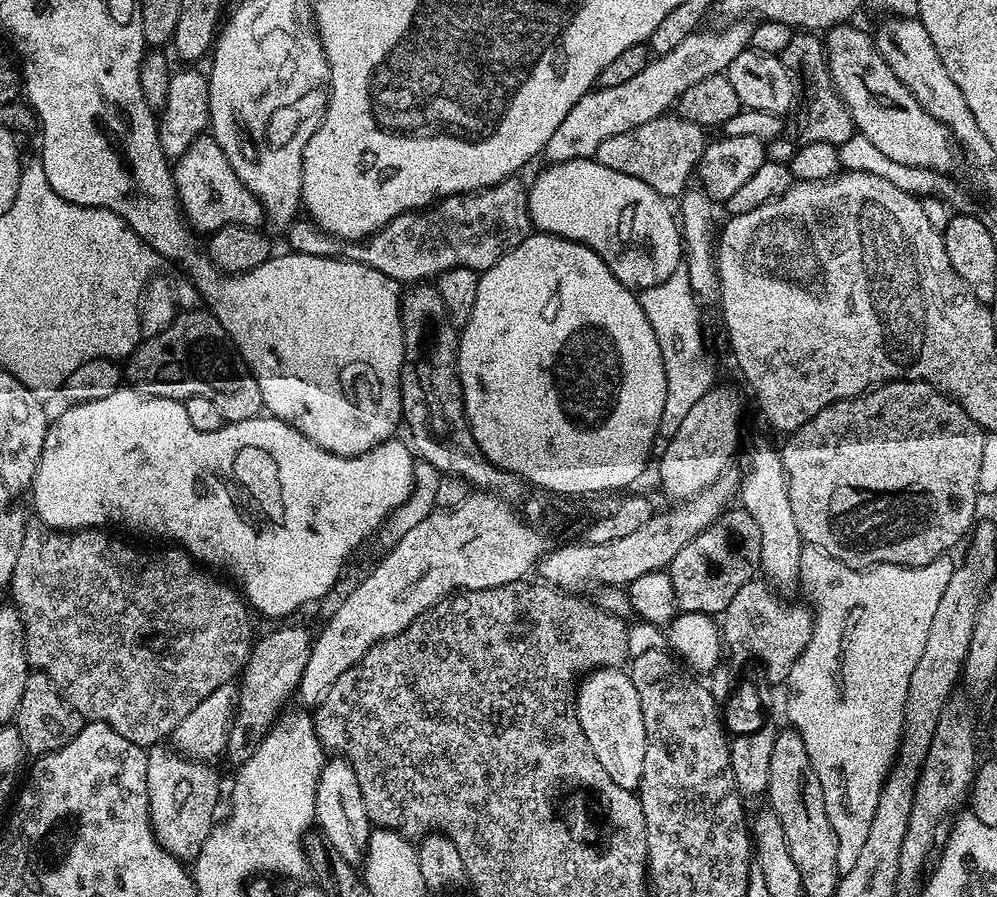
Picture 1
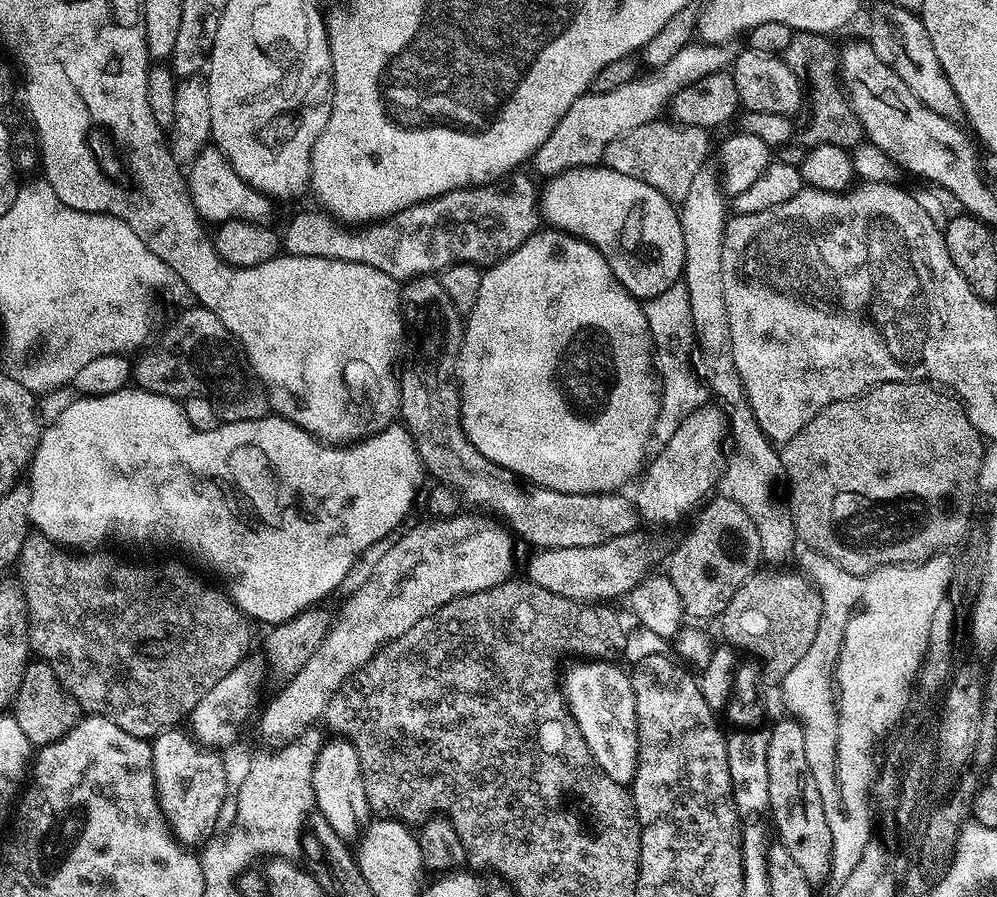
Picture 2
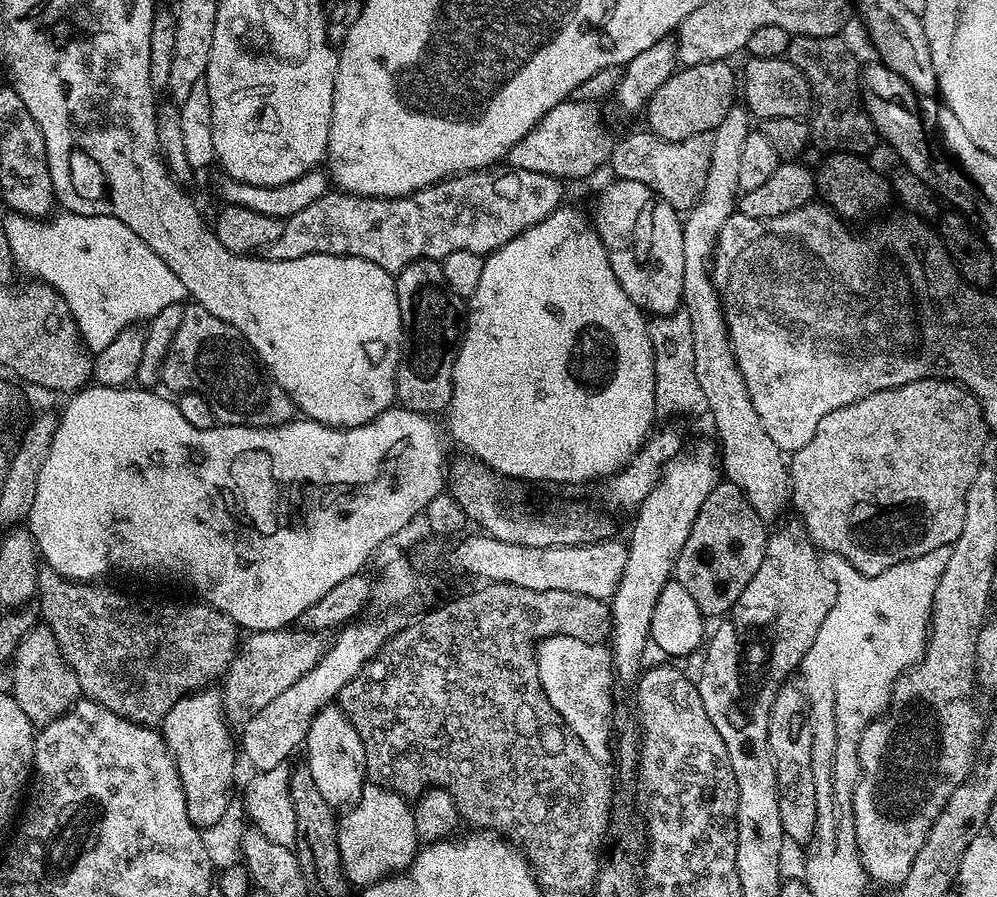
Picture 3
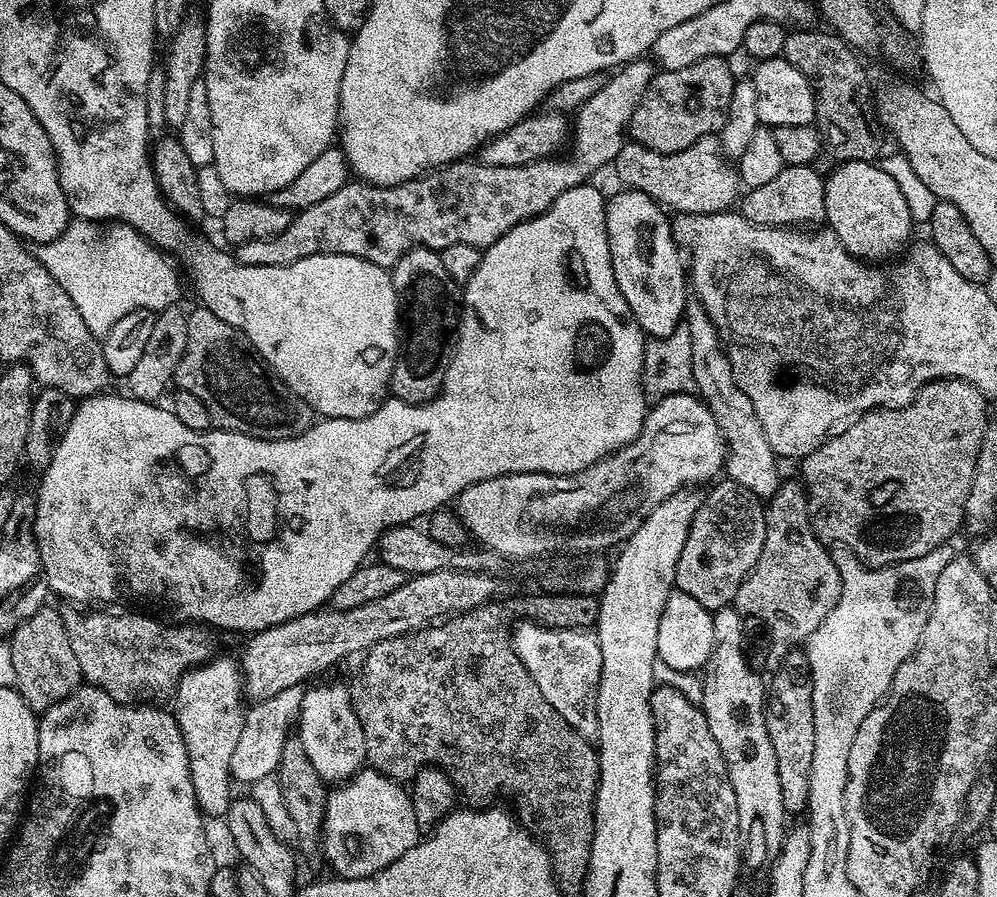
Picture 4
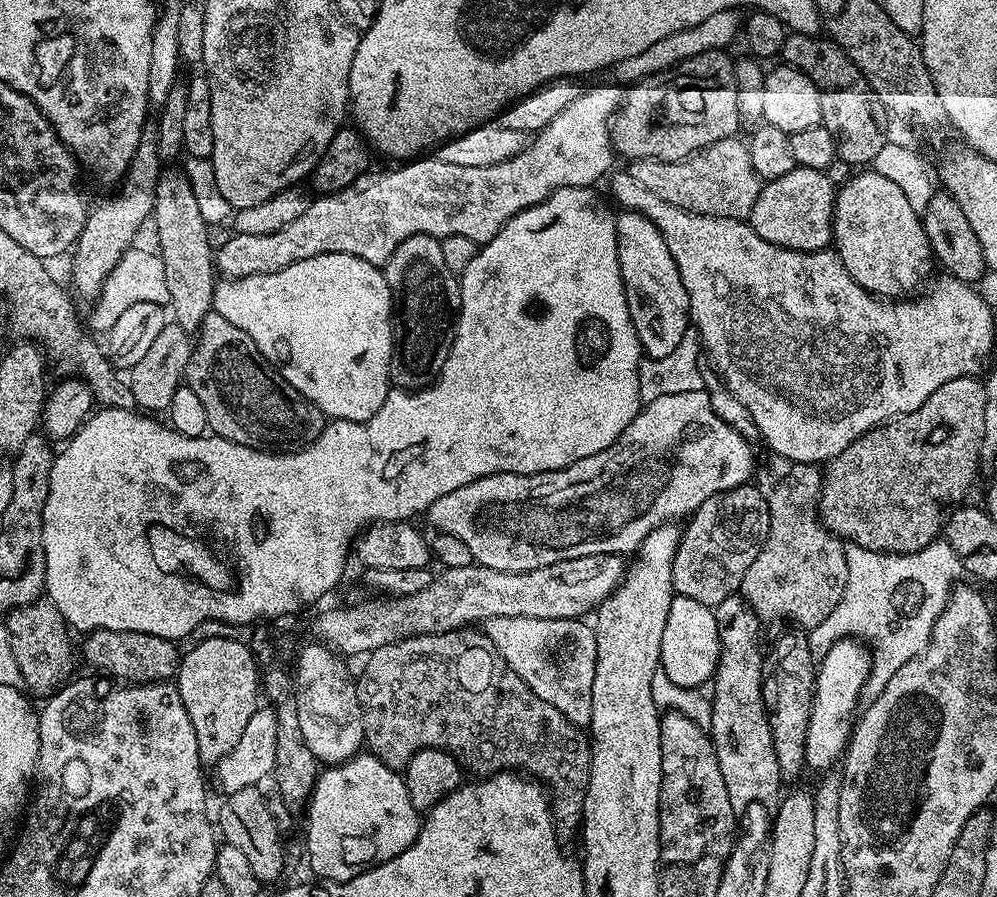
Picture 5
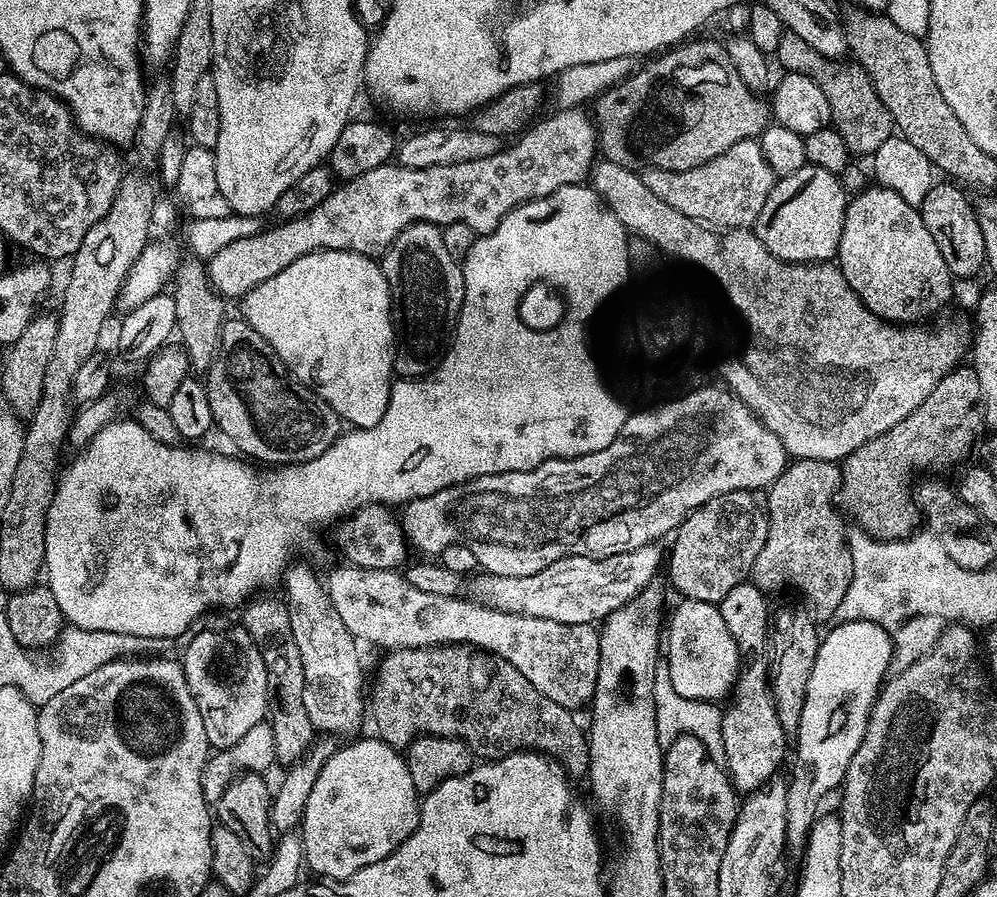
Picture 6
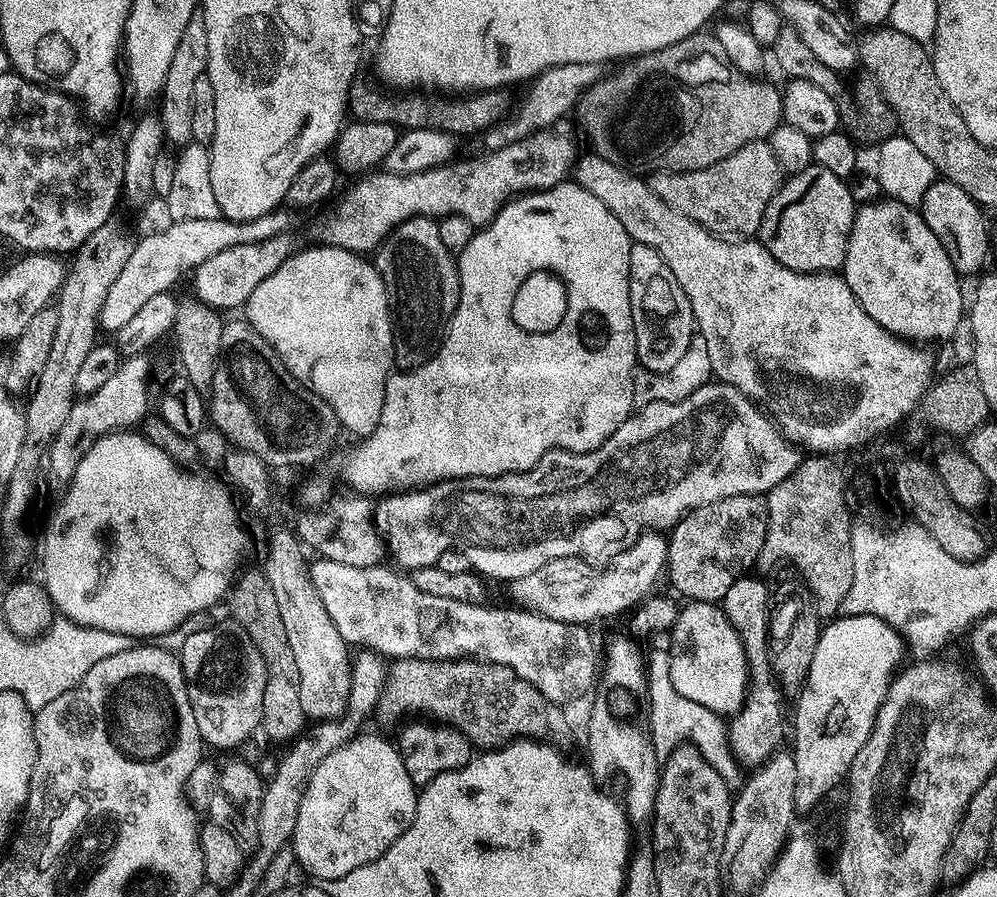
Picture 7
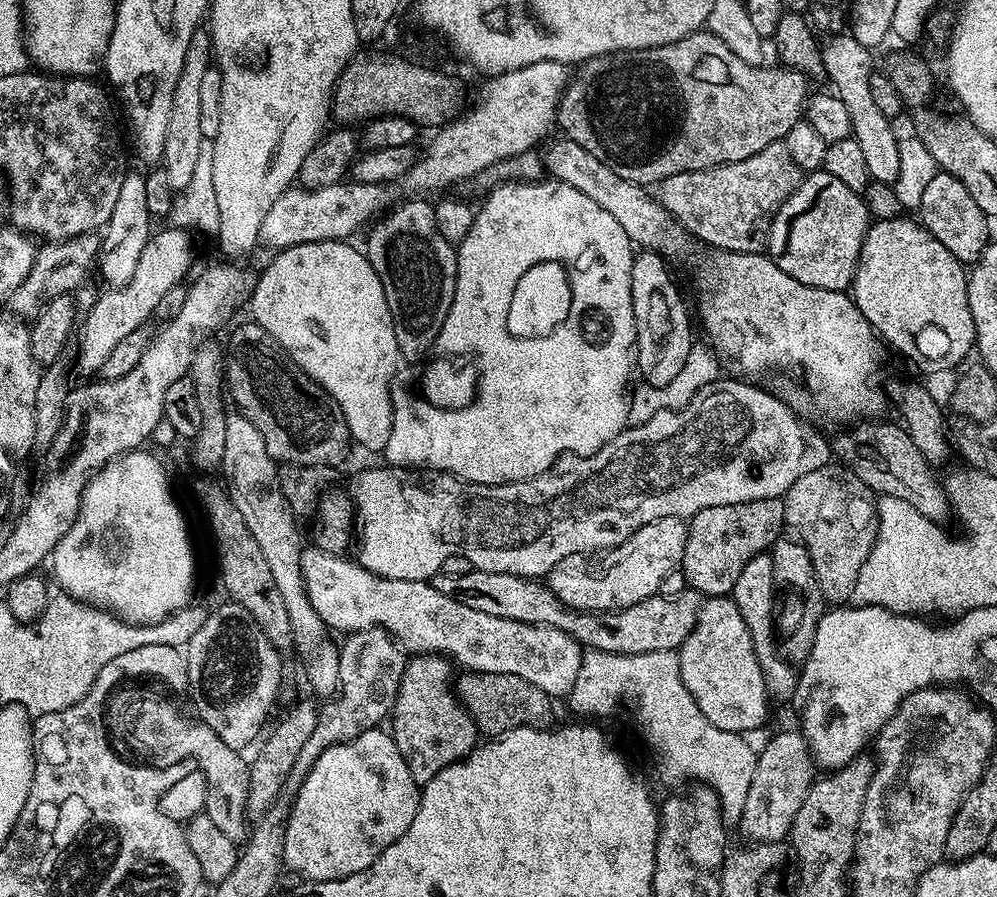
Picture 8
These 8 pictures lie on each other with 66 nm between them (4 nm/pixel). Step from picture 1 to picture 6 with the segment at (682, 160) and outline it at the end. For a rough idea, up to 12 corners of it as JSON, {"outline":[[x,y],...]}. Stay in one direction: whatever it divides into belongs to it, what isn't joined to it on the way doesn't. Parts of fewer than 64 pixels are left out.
{"outline":[[756,138],[646,190],[713,230],[751,229],[778,179]]}

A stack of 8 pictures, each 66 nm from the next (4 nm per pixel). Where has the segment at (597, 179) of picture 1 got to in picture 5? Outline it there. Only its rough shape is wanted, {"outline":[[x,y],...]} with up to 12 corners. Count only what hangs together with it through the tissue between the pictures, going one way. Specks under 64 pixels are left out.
{"outline":[[616,216],[626,302],[643,355],[690,326],[690,298],[656,223]]}

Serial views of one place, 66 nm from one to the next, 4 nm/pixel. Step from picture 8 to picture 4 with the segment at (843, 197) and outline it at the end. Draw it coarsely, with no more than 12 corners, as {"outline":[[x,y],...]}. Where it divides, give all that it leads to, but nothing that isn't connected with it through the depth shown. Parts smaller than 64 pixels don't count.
{"outline":[[785,166],[747,189],[742,215],[764,228],[824,220],[824,176]]}

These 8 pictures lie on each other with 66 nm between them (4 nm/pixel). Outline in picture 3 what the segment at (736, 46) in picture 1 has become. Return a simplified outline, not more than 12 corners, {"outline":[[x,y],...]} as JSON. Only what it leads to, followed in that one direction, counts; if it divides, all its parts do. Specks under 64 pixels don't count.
{"outline":[[595,103],[547,112],[506,157],[513,168],[580,180],[613,141]]}

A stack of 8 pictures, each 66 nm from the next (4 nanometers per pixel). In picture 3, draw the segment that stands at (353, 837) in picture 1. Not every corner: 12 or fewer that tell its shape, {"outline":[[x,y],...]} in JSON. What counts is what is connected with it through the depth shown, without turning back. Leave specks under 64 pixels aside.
{"outline":[[339,706],[309,722],[306,766],[328,805],[364,793],[362,738]]}

